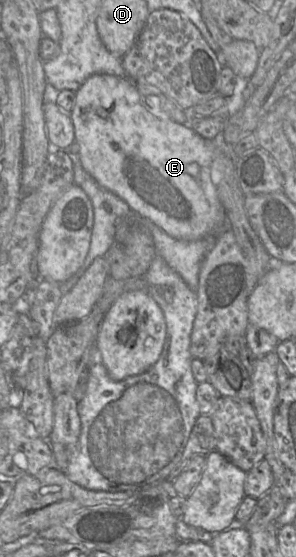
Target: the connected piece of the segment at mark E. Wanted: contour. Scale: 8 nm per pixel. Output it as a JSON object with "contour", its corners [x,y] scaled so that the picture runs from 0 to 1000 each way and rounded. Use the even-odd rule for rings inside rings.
{"contour":[[[318,133],[304,136],[257,163],[253,185],[233,206],[250,226],[253,257],[267,262],[260,287],[280,303],[307,314],[345,338],[416,357],[473,395],[517,400],[578,425],[628,433],[672,431],[740,411],[767,399],[764,379],[740,359],[730,336],[709,318],[726,268],[750,266],[743,248],[726,253],[696,251],[669,242],[639,223],[605,223],[574,214],[537,214],[514,206],[480,187],[456,144],[439,138],[405,140],[365,133]]]}

